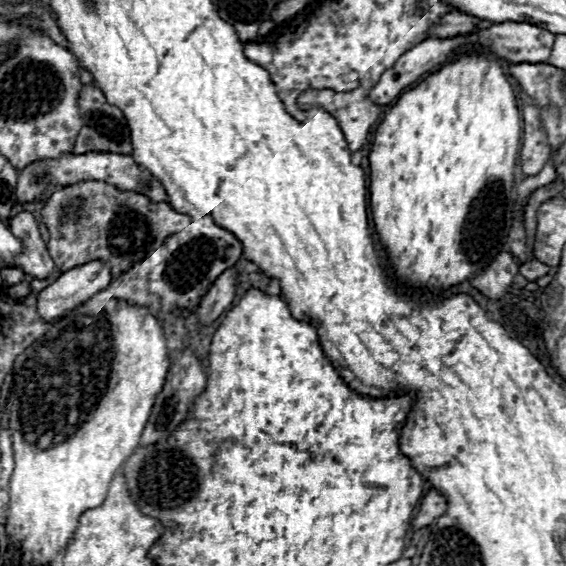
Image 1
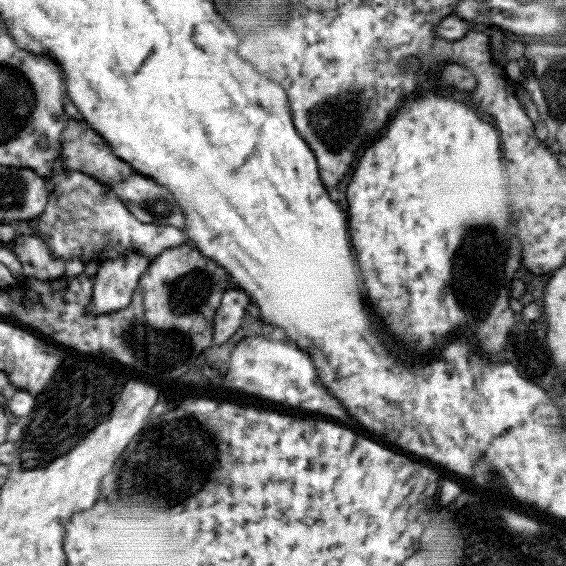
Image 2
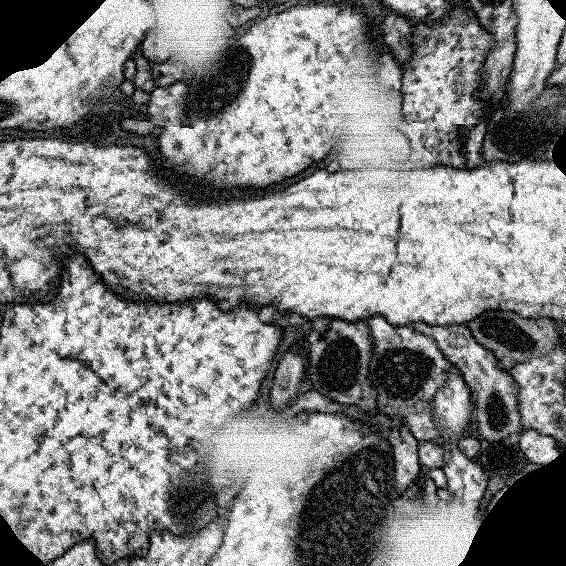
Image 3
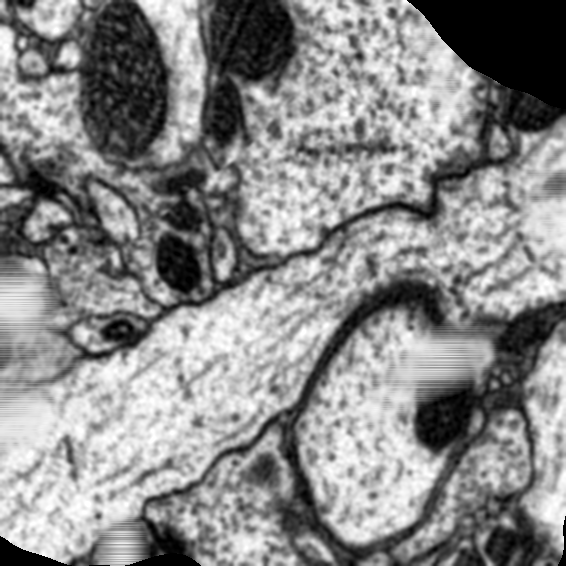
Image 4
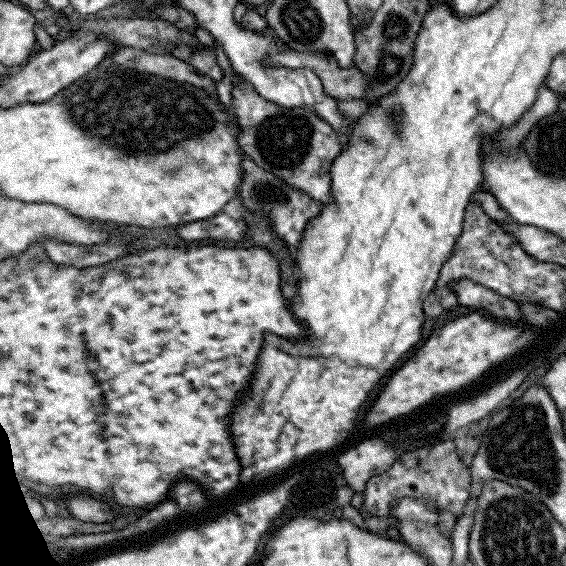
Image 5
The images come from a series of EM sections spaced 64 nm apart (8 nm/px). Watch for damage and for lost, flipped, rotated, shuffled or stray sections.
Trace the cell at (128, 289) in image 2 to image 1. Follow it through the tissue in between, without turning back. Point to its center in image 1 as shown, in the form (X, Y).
(71, 289)

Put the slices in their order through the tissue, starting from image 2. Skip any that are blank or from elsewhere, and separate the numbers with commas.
2, 4, 1, 3, 5

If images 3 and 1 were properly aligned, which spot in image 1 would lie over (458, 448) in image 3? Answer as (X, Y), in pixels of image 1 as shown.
(29, 237)

